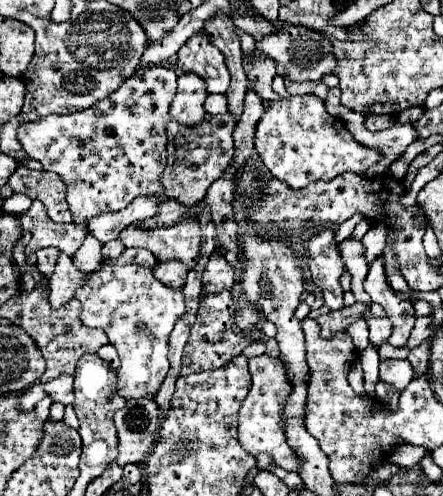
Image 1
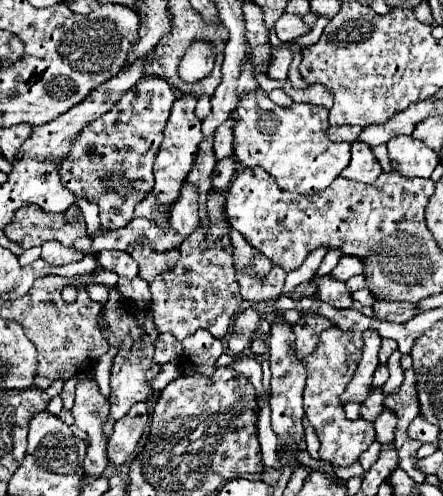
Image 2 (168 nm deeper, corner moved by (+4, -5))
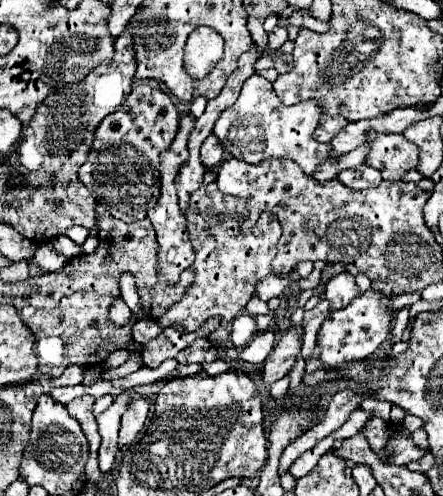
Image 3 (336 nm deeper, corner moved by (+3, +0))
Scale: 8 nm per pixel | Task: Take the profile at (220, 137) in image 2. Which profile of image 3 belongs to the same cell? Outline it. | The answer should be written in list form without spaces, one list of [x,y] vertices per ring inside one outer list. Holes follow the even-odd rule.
[[[210,135],[210,137],[208,137],[208,141],[204,141],[202,151],[200,151],[202,165],[204,165],[206,169],[216,167],[216,165],[222,161],[222,153],[224,153],[224,149],[222,149],[222,145],[218,143],[218,137]]]

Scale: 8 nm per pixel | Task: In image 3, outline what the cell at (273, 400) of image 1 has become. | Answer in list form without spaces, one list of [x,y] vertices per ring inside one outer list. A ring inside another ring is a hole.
[[[217,359],[211,363],[202,364],[202,372],[207,375],[217,375],[229,370],[229,365],[221,359]]]

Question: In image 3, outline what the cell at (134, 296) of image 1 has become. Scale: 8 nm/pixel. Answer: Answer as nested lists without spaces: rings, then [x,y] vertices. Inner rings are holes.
[[[124,391],[120,397],[114,399],[114,403],[108,407],[108,411],[96,415],[98,421],[98,433],[102,437],[102,445],[98,451],[98,461],[100,461],[100,471],[108,473],[114,463],[114,455],[118,449],[118,429],[122,413],[128,409],[128,403],[132,399],[132,391]]]

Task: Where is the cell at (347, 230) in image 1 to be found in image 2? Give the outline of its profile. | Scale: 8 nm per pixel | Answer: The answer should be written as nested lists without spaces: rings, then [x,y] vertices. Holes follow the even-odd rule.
[[[319,246],[319,248],[315,248],[313,252],[309,252],[309,256],[305,258],[305,262],[303,262],[297,270],[293,270],[293,272],[287,274],[287,280],[285,280],[285,288],[283,288],[283,292],[289,294],[291,288],[295,288],[297,284],[309,282],[309,280],[315,276],[315,272],[319,270],[319,264],[321,264],[321,260],[323,260],[325,254],[327,254],[327,246]]]

